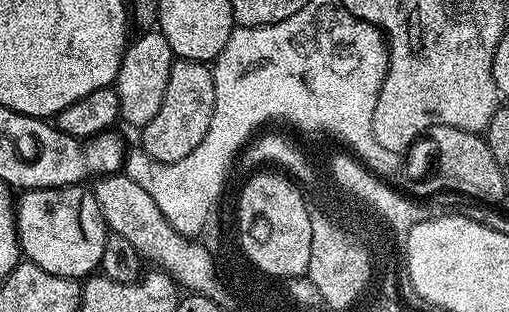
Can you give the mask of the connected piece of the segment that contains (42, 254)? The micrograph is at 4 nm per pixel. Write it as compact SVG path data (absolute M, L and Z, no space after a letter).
M82 185L31 187L17 196L16 218L21 254L40 269L82 281L101 268L108 228L93 190Z

